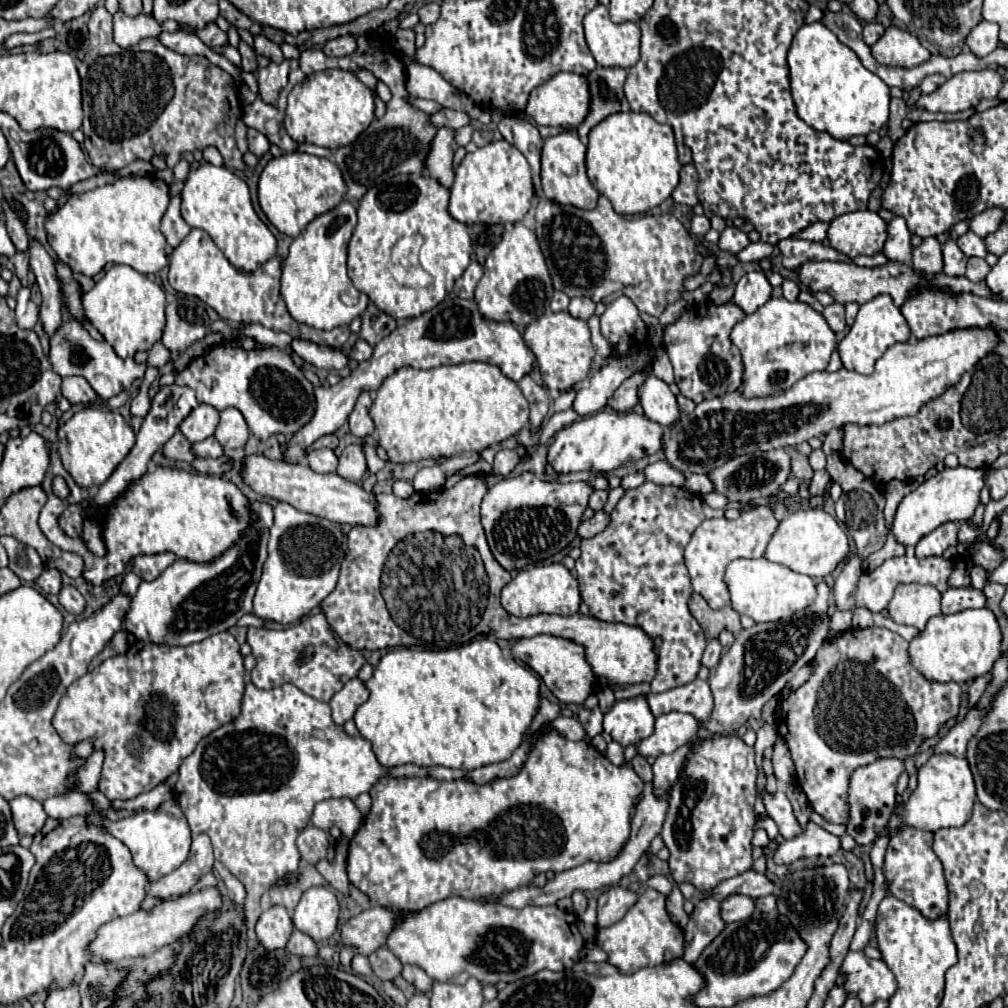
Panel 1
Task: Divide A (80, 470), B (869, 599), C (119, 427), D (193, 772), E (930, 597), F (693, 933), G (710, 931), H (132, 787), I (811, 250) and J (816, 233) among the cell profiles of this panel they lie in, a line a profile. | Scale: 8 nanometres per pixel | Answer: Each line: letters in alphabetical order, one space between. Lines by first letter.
A C
B
D
E
F G
H
I
J

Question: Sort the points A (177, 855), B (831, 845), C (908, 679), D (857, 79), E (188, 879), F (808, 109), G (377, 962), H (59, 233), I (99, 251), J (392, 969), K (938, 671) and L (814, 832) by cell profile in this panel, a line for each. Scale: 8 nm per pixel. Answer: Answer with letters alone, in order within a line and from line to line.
A
B L
C
D F
E
G J
H I
K

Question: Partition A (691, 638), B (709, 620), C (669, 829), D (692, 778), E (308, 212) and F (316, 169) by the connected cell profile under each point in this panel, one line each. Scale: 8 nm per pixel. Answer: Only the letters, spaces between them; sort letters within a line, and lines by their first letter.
A
B
C D
E F

